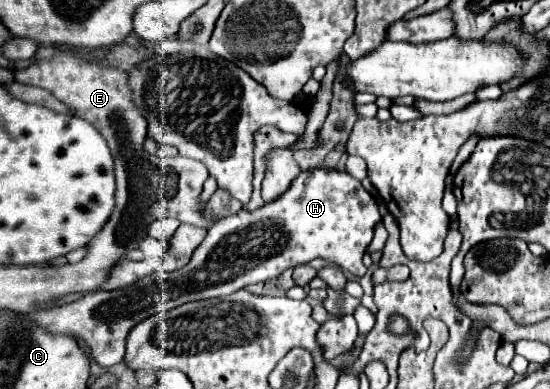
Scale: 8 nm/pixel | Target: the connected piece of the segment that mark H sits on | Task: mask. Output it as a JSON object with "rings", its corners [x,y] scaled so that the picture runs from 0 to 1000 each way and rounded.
{"rings":[[[560,434],[531,465],[531,481],[509,501],[502,522],[484,522],[458,548],[440,537],[429,553],[400,563],[375,599],[338,686],[309,702],[284,697],[225,743],[156,753],[135,779],[73,794],[55,815],[91,856],[131,861],[156,882],[164,913],[185,943],[200,943],[225,923],[236,846],[298,794],[364,769],[411,763],[455,728],[498,717],[516,692],[553,681],[578,661],[644,712],[658,712],[667,699],[658,656],[691,563],[687,522],[651,460],[625,440]]]}

